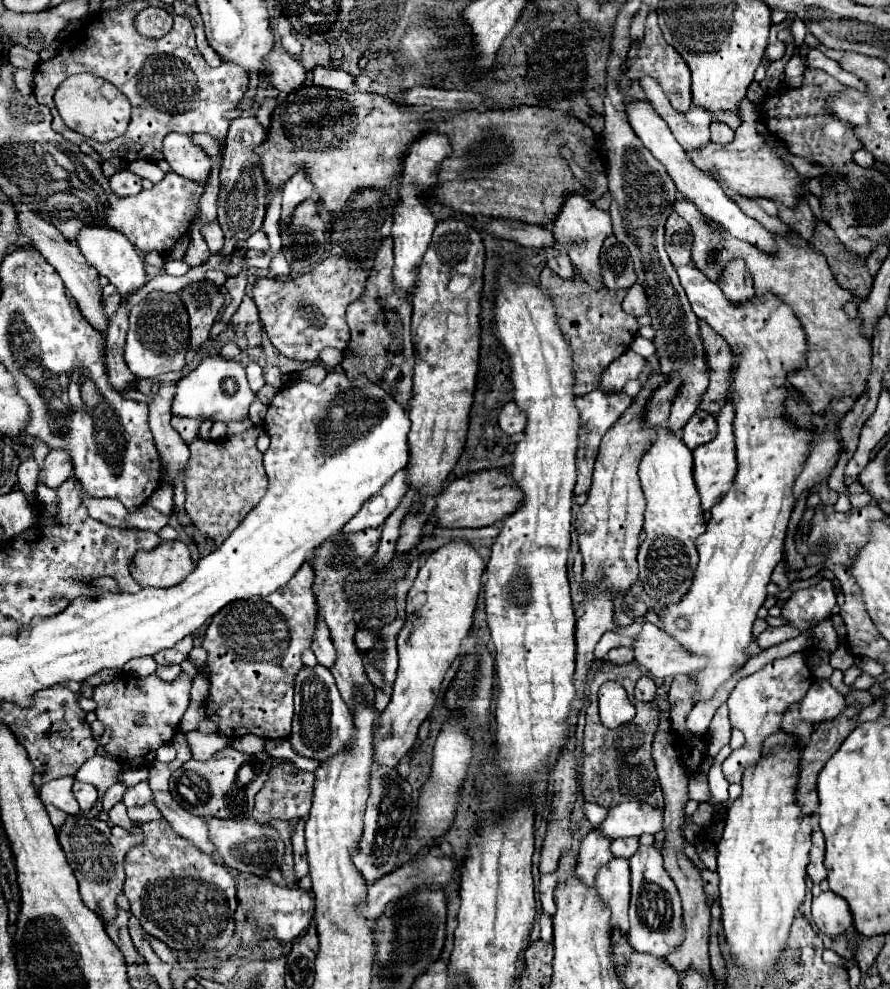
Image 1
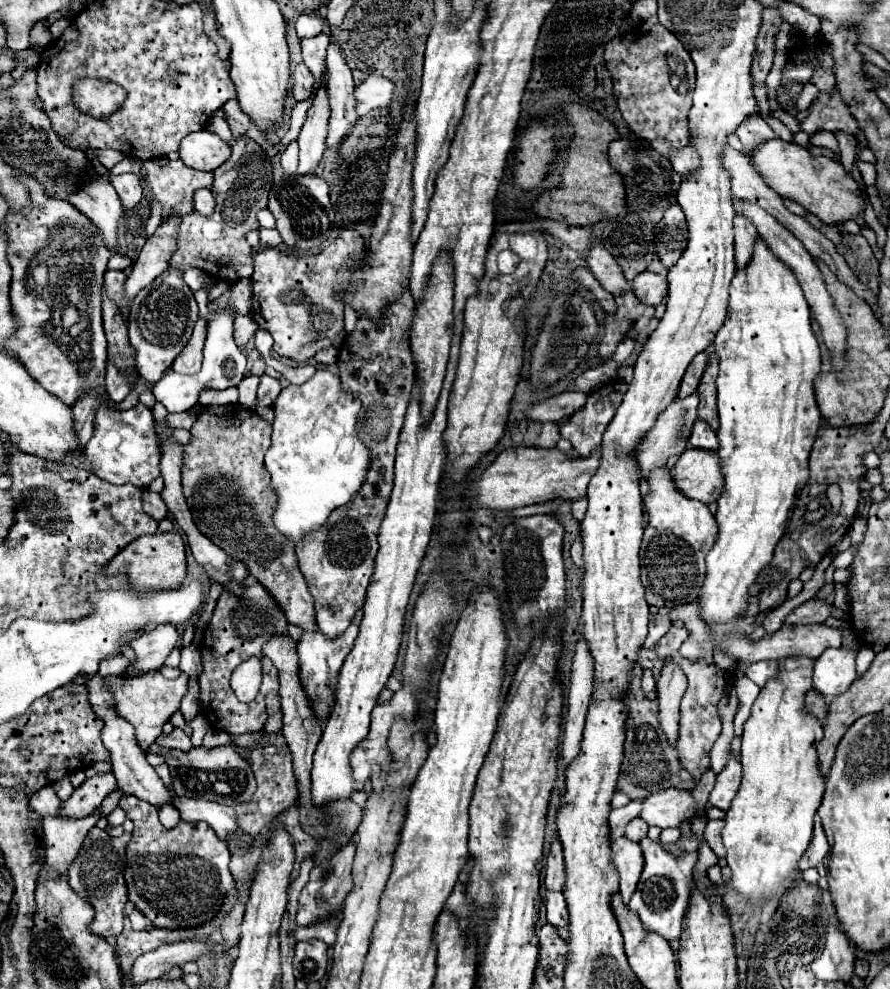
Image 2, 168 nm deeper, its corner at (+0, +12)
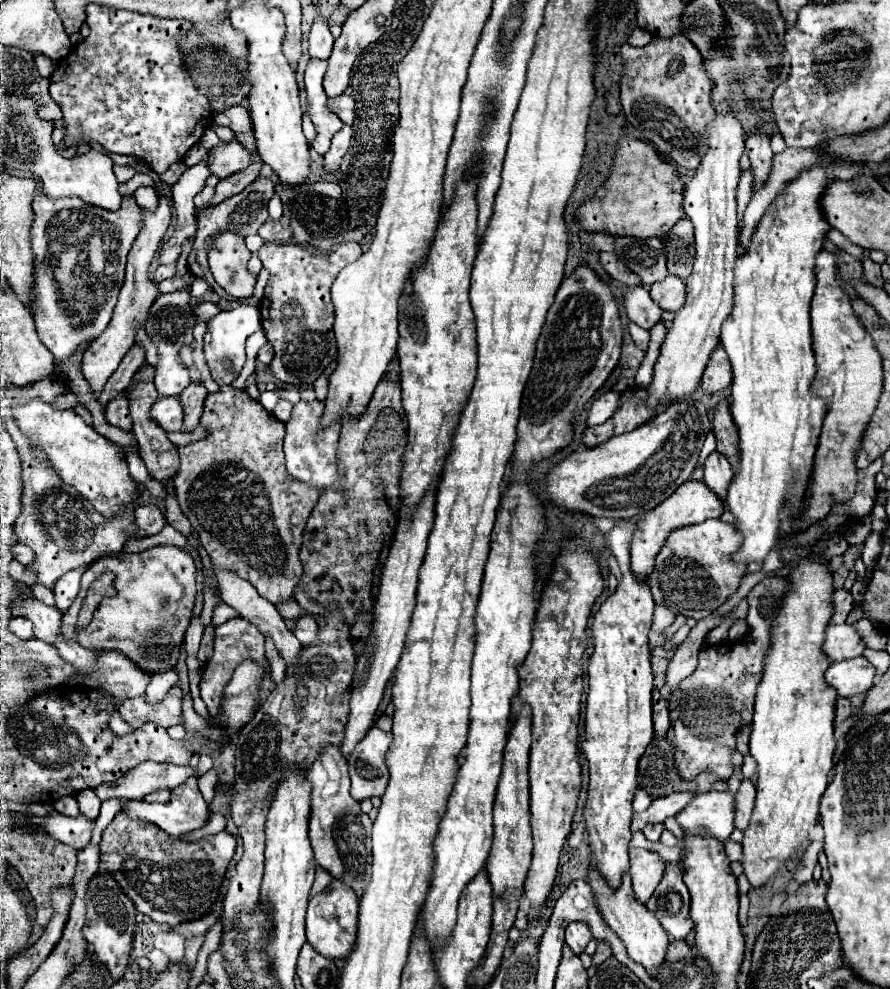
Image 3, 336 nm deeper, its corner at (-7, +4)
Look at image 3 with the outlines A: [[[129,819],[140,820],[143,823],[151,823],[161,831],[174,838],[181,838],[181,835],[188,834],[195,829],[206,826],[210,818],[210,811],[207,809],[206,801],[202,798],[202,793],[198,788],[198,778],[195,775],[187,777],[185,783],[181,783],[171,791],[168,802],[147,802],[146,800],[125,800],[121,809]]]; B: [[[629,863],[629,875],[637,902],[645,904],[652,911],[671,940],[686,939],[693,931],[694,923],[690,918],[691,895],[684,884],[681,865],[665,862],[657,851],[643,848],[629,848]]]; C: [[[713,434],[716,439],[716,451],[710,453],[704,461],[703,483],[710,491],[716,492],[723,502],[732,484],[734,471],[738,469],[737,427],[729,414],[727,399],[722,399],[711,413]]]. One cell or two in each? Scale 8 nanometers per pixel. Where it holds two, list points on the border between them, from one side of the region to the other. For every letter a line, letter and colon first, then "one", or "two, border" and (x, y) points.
A: one
B: two, border (666, 862), (663, 875), (645, 904)
C: two, border (716, 451), (727, 460), (734, 470)

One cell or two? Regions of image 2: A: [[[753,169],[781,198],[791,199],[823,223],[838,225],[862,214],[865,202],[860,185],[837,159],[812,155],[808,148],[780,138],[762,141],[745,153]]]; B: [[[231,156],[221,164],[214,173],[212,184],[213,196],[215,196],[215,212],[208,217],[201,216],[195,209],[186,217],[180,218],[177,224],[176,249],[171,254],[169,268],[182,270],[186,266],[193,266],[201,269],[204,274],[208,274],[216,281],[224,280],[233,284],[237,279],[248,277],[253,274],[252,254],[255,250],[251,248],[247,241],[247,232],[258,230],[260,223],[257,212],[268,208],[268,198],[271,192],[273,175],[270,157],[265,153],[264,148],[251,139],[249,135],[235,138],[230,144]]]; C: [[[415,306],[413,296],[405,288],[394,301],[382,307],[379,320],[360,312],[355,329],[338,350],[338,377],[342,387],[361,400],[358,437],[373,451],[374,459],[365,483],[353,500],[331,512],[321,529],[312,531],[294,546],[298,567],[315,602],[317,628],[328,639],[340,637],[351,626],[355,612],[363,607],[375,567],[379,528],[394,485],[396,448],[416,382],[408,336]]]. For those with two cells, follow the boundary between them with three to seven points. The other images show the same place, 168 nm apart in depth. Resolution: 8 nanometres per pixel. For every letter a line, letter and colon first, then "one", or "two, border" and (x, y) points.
A: one
B: one
C: one

